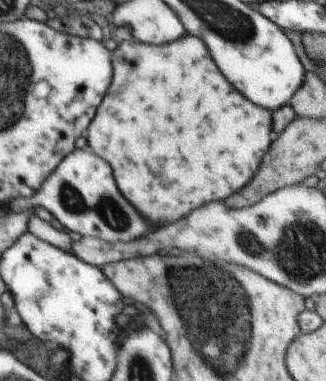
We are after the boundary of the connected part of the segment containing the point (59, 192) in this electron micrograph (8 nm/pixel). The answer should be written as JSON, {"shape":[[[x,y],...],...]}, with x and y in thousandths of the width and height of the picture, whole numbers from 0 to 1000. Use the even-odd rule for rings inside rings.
{"shape":[[[227,394],[166,457],[141,467],[120,507],[86,522],[89,543],[126,541],[147,551],[196,598],[252,622],[285,622],[337,640],[393,640],[448,625],[448,577],[368,509],[344,441],[273,394]]]}

